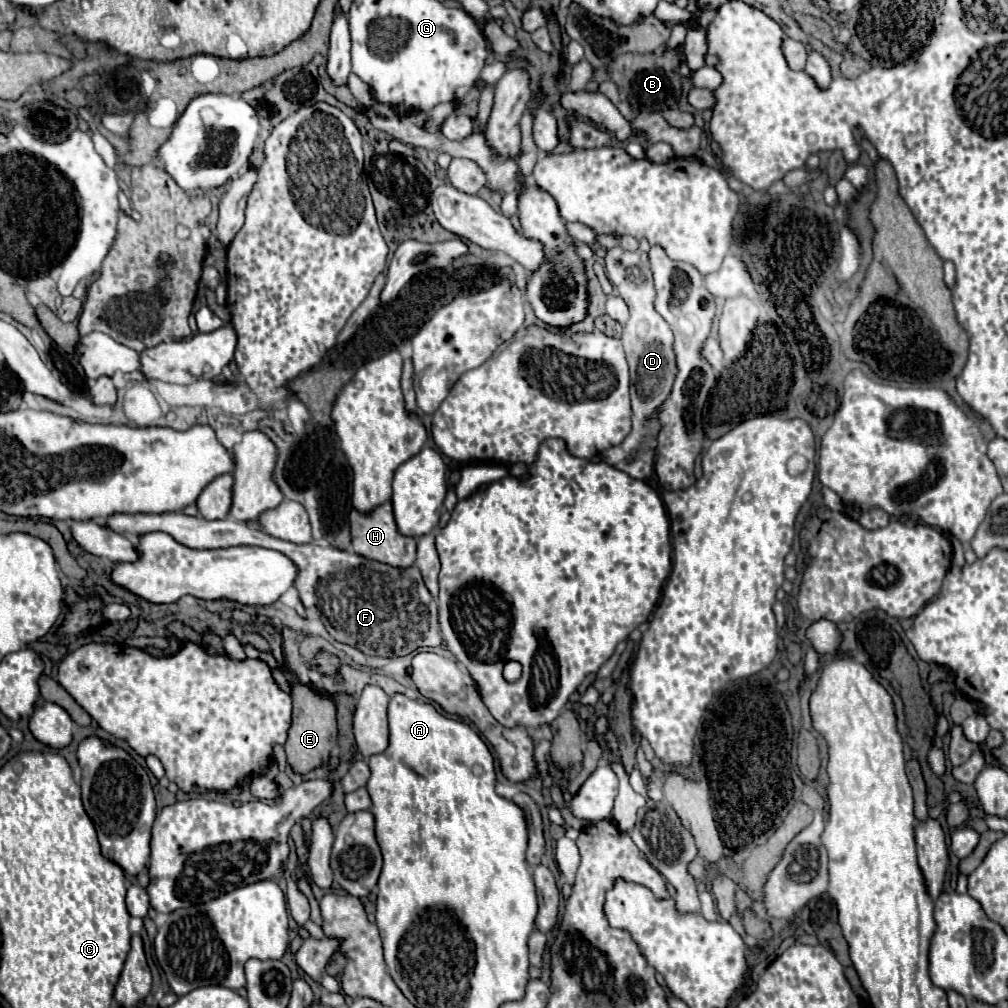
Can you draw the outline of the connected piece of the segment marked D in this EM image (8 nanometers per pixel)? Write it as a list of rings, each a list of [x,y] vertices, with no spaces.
[[[611,248],[605,256],[607,278],[617,286],[619,296],[627,302],[631,318],[623,328],[621,342],[631,368],[631,406],[633,406],[633,430],[619,446],[613,446],[601,454],[603,462],[629,474],[631,478],[653,476],[653,458],[657,446],[659,426],[655,422],[655,410],[671,392],[671,382],[675,378],[675,354],[671,346],[671,330],[659,314],[655,314],[655,288],[649,264],[641,260],[639,252],[627,252],[623,248]]]

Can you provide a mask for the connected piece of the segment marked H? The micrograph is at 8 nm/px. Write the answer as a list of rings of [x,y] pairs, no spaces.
[[[391,502],[381,504],[371,514],[359,514],[357,510],[353,510],[349,514],[349,520],[351,520],[351,538],[353,538],[355,554],[365,556],[369,560],[377,560],[377,562],[389,564],[389,566],[395,566],[395,568],[409,568],[409,566],[415,564],[417,542],[415,542],[415,538],[399,534],[397,526],[395,526]]]

